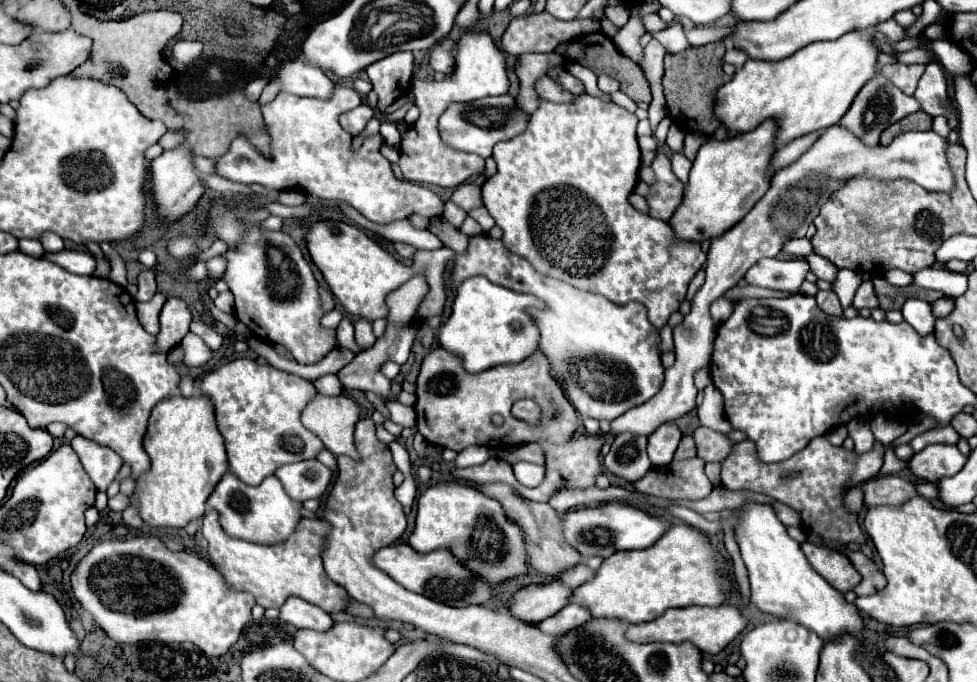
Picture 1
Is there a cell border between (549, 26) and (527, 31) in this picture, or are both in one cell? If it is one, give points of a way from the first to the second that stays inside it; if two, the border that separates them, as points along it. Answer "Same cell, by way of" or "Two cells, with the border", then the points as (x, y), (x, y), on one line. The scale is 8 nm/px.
Same cell, by way of (538, 32)

